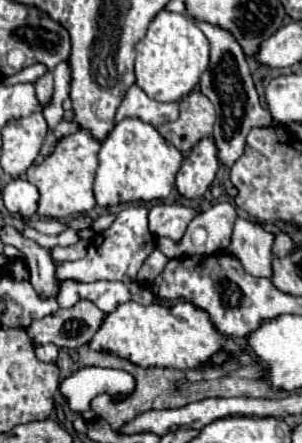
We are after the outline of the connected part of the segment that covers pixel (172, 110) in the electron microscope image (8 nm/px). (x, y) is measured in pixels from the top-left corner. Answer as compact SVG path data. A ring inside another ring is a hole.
M136 84L126 92L118 112L116 112L116 120L124 120L124 118L138 118L142 122L152 124L154 128L172 122L178 118L178 104L164 104L164 102L156 102L150 100Z

